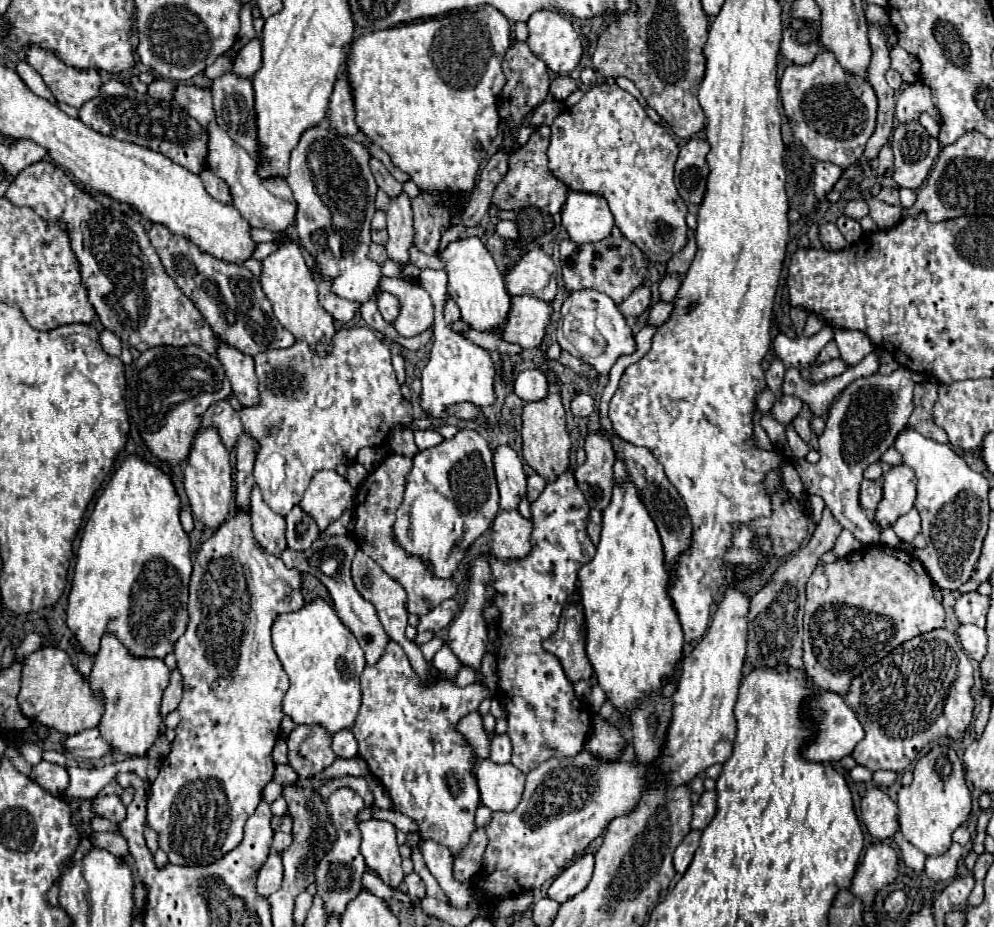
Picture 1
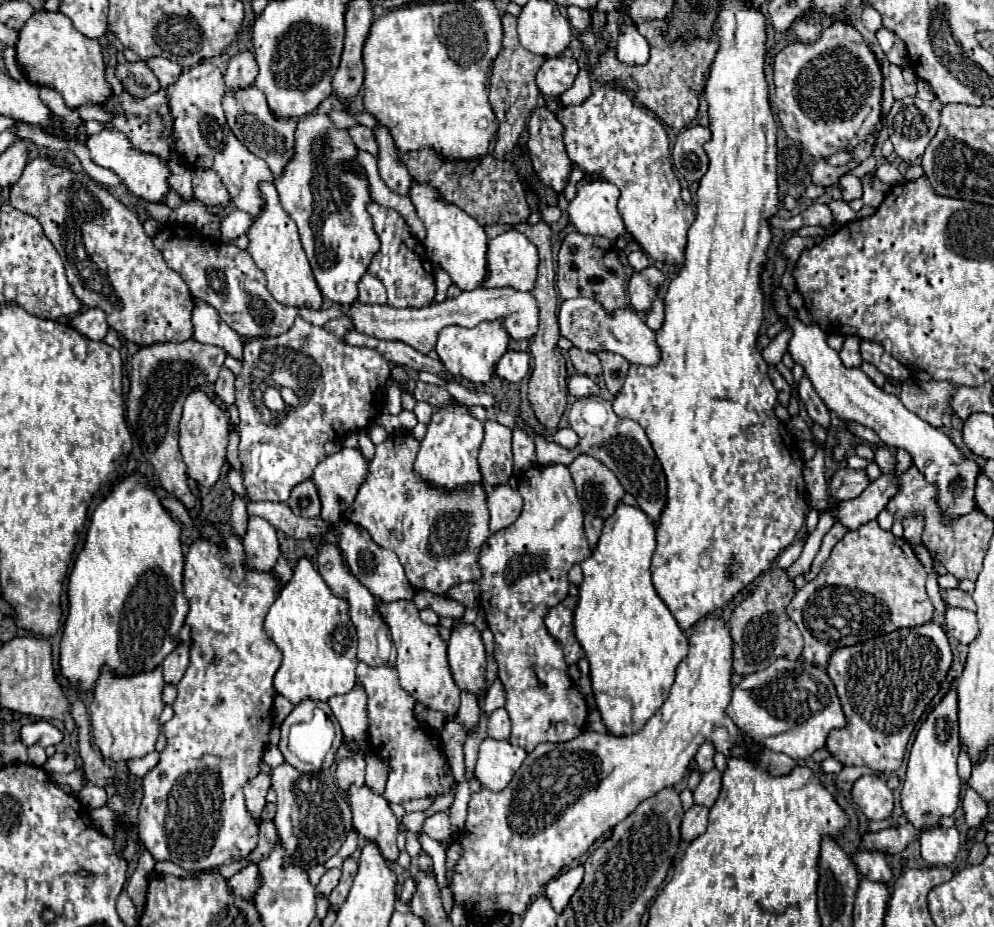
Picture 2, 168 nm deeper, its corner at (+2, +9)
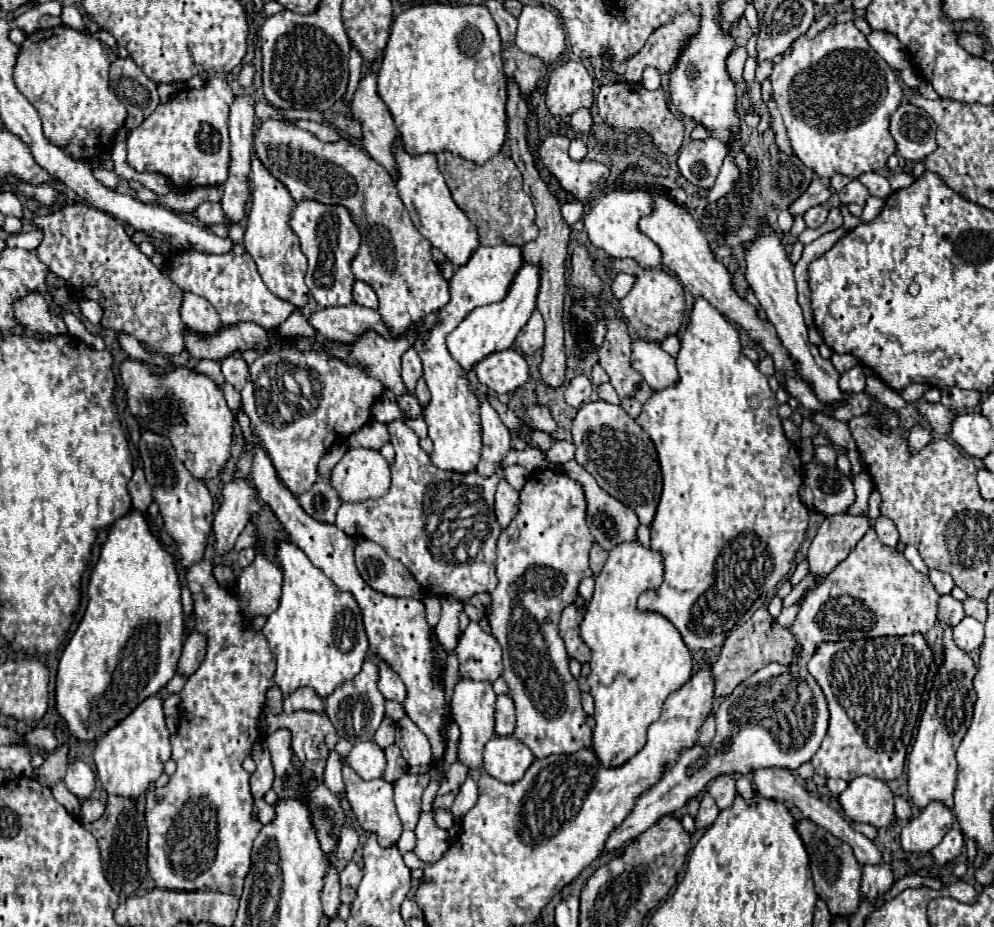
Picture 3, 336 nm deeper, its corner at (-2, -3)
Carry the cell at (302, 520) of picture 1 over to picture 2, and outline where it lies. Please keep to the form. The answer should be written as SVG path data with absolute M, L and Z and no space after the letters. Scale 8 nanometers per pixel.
M311 479L297 485L291 491L291 499L287 503L289 503L291 511L297 513L299 517L319 517L321 503L319 503L319 495L317 495L317 489L311 483Z

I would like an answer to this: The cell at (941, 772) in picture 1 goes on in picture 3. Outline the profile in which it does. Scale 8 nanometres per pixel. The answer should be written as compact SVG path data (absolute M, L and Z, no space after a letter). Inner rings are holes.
M947 627L943 631L943 663L935 671L933 687L929 691L929 699L921 715L915 745L909 753L909 763L907 763L909 795L913 805L919 809L923 809L931 801L941 801L943 805L953 807L953 789L957 785L955 751L973 715L973 701L977 699L977 693L973 693L975 675L977 675L977 665L963 649L955 645L951 627ZM967 707L969 707L969 721L967 721Z

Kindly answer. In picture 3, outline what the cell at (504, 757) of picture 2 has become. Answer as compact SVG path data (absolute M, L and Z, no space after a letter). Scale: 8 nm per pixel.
M493 735L483 751L483 769L487 775L503 781L515 783L523 777L529 765L535 761L531 749L517 741L513 735L499 737Z

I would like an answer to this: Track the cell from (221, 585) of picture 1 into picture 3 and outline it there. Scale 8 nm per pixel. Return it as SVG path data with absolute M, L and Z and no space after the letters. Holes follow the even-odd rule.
M201 561L193 565L187 573L187 585L193 593L195 603L195 629L207 635L207 655L181 689L183 715L179 719L177 733L171 737L171 759L177 763L177 771L171 775L165 787L147 791L147 867L151 879L161 889L221 891L239 897L243 891L243 879L249 873L251 865L251 843L263 827L253 815L249 773L241 767L241 761L251 753L251 745L263 737L257 727L257 719L265 705L265 691L273 685L275 661L265 637L261 633L255 633L249 625L245 627L239 613L237 597L217 585L213 577L213 563ZM197 805L203 809L201 821L193 813Z

